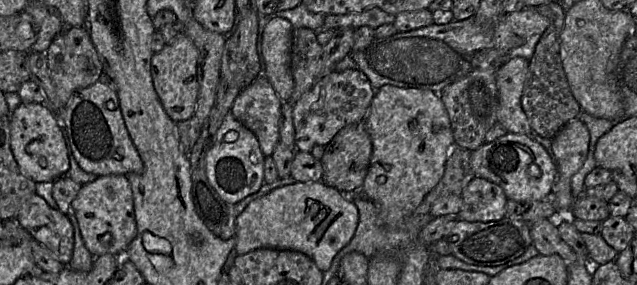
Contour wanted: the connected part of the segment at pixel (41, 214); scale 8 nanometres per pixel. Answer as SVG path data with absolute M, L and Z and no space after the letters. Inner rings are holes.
M35 193L24 201L16 221L62 264L66 266L70 263L74 247L74 230L67 215L51 208Z

